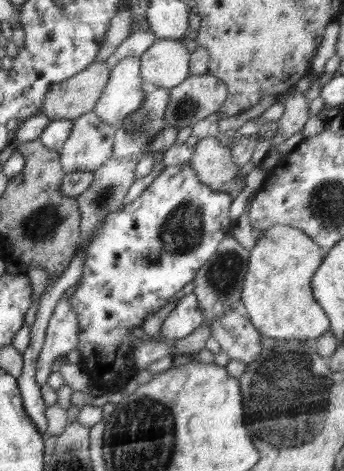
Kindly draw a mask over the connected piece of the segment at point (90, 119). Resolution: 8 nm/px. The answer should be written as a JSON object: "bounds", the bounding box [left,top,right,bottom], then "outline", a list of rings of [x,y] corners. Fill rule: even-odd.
{"bounds":[59,111,115,174],"outline":[[[94,111],[74,119],[70,135],[59,149],[64,174],[102,168],[112,154],[114,132],[115,126],[104,123]]]}

